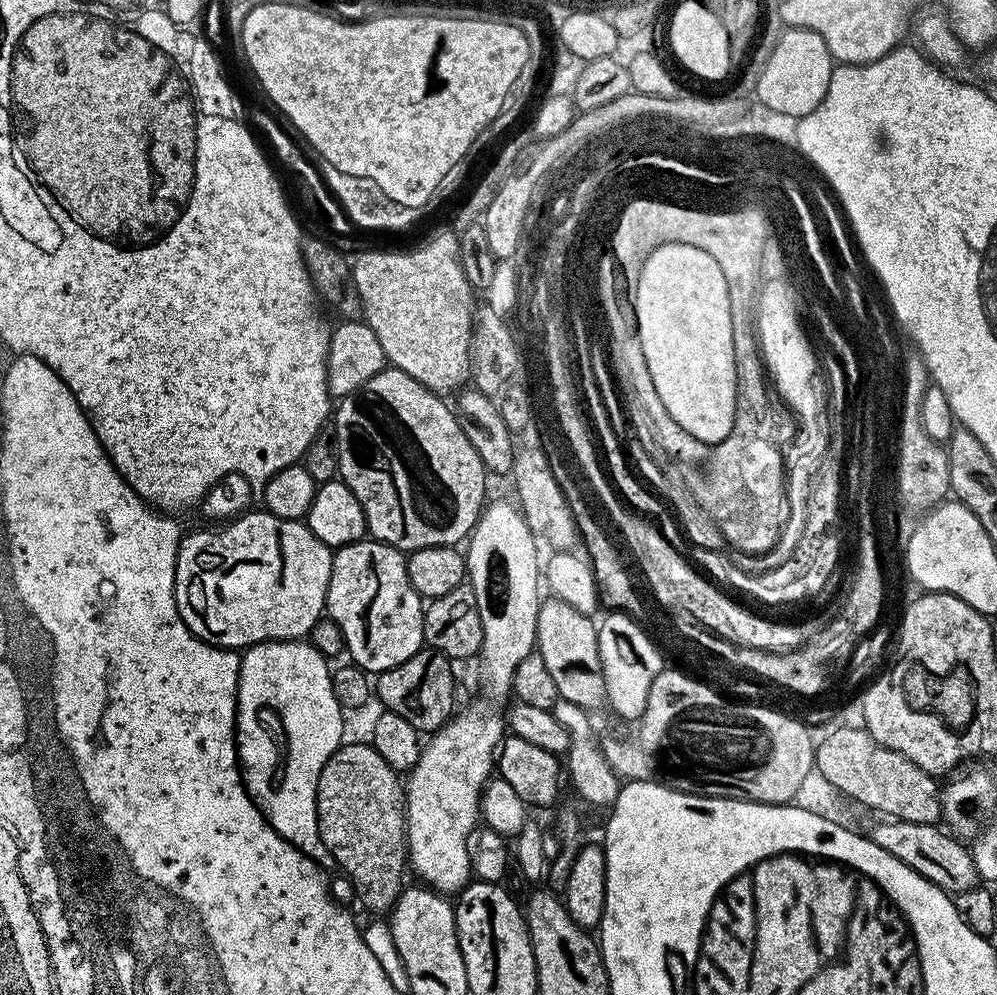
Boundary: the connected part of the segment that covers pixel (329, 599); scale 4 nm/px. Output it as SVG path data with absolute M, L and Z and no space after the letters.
M365 538L335 549L324 606L352 655L351 663L366 673L389 672L425 647L426 604L410 582L408 562L399 548Z

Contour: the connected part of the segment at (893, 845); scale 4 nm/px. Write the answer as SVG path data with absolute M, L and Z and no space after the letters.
M905 820L881 821L869 830L869 839L888 853L894 854L916 873L922 874L928 881L954 896L977 887L980 879L975 855L962 840L933 824L910 823Z

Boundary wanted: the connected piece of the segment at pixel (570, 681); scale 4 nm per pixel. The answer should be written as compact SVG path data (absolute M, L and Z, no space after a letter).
M545 599L540 605L540 615L536 618L536 648L554 678L561 697L575 704L583 705L584 676L599 677L600 641L598 628L591 624L589 617L572 608L564 599Z

